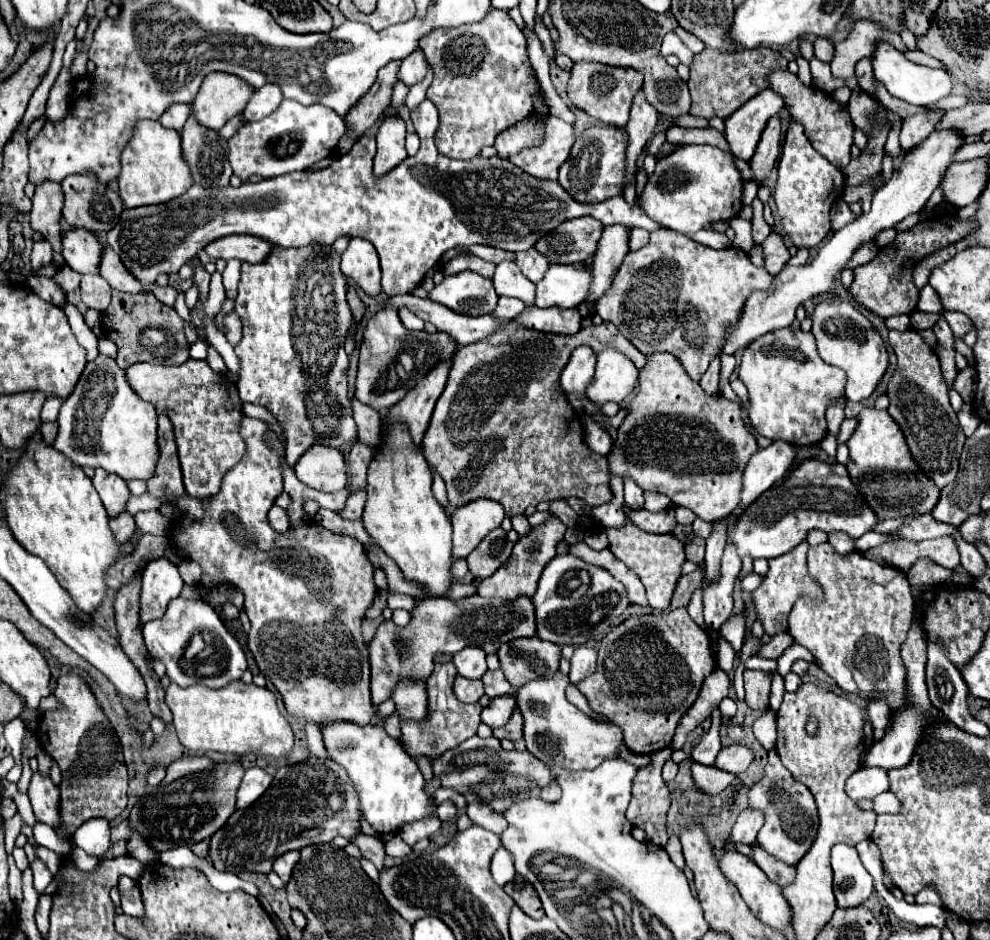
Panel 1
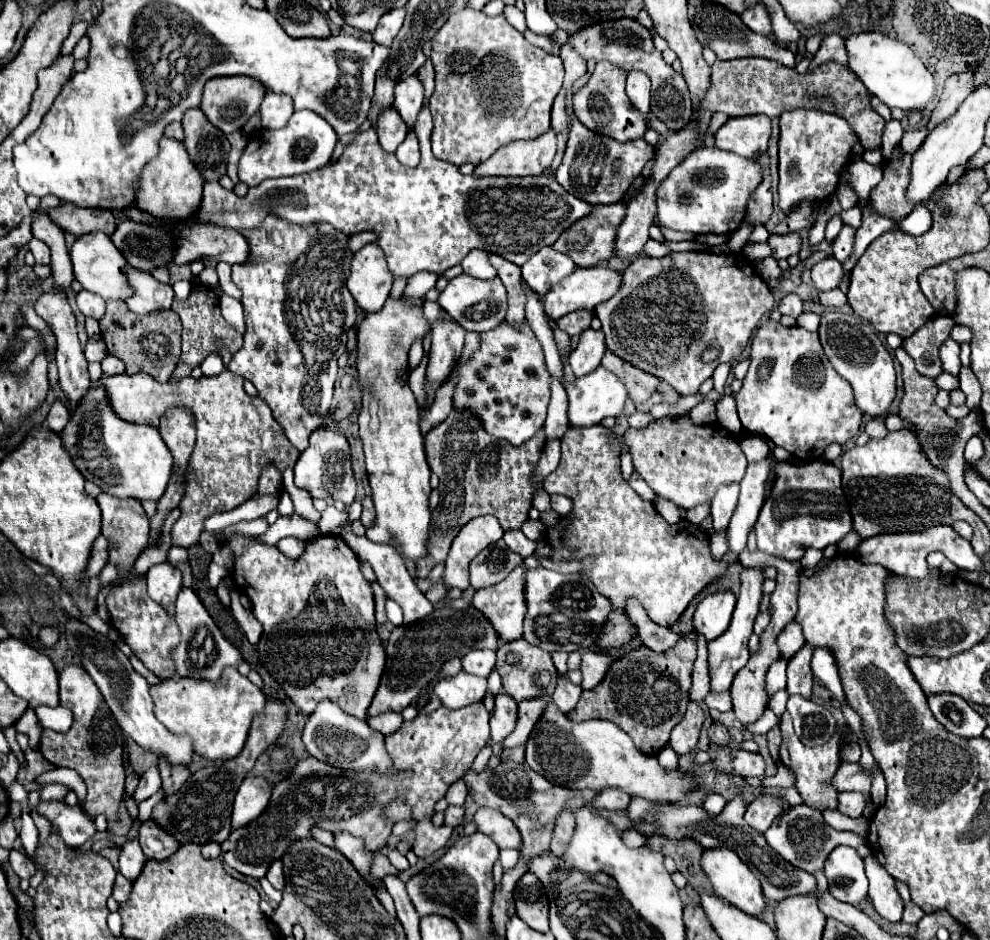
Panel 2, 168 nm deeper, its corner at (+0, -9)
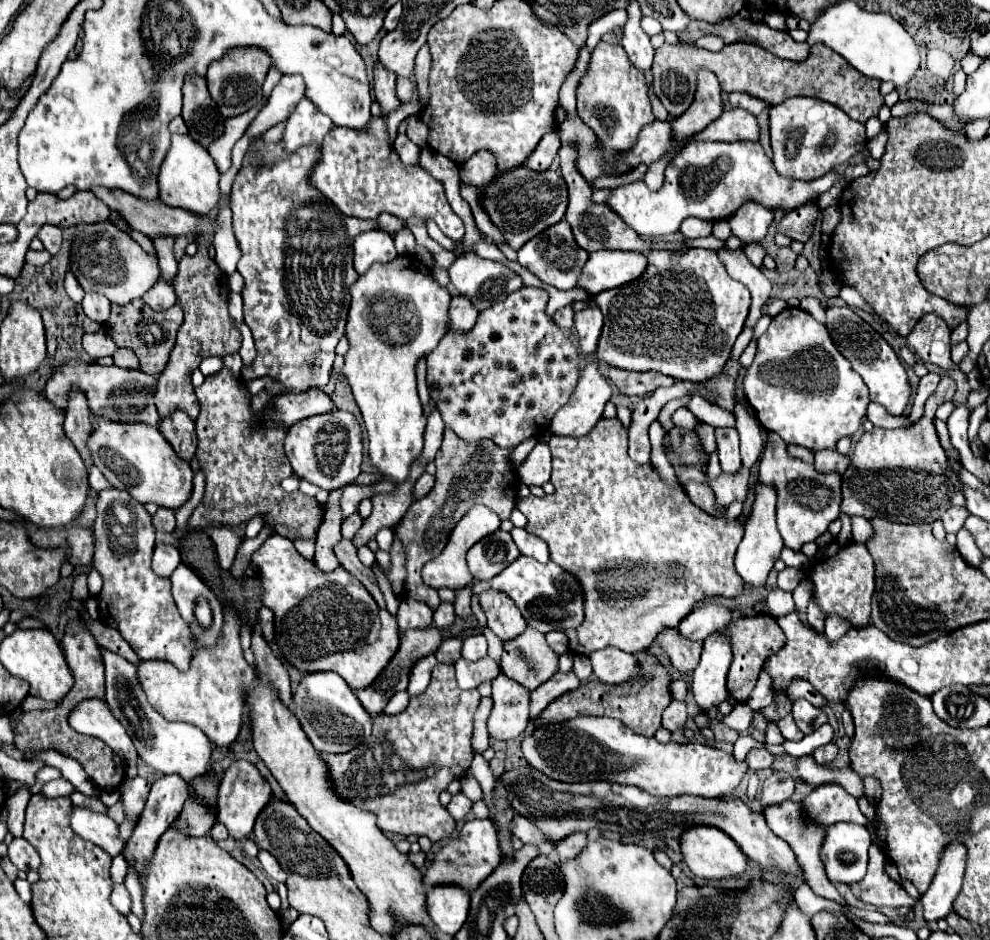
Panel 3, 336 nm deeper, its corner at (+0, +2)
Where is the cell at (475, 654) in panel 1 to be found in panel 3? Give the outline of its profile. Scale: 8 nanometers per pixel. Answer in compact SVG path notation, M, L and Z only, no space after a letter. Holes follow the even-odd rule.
M474 633L474 635L464 639L464 643L462 643L462 657L470 659L470 661L476 661L476 659L486 655L486 649L488 649L486 637L482 633Z

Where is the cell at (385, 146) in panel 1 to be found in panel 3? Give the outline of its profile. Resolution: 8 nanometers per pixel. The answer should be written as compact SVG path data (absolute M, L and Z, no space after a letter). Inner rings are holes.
M380 61L374 63L374 95L376 95L376 101L382 105L384 115L400 105L400 101L394 95L396 77L398 75L392 75L390 71L384 71L384 67L380 67Z

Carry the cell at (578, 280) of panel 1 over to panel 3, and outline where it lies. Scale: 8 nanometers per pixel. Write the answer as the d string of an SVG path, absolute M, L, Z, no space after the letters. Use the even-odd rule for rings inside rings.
M596 251L590 255L588 263L582 269L578 287L586 289L592 295L600 291L620 287L644 275L648 259L644 253L632 251Z

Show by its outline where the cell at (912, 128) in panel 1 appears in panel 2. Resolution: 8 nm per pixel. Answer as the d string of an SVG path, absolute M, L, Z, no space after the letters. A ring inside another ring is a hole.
M962 72L962 74L950 76L946 80L946 84L944 84L944 92L942 92L936 108L930 114L926 130L930 132L940 122L944 122L946 118L950 118L954 114L954 110L958 110L960 102L964 102L964 98L968 98L968 94L972 94L972 90L974 90L974 74Z

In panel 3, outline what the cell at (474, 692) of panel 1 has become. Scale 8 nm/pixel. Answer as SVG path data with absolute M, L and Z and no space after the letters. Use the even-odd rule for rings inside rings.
M488 655L478 661L468 661L462 657L454 663L454 667L456 667L456 681L460 689L476 689L480 683L492 681L500 673L500 665Z

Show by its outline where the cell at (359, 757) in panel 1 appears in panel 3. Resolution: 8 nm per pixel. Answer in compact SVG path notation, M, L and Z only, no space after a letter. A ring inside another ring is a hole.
M332 671L302 675L298 681L298 687L292 693L292 699L294 699L294 713L302 729L306 731L314 749L322 753L352 751L356 745L360 745L362 739L370 737L372 717L366 713L366 709L352 693L348 683Z

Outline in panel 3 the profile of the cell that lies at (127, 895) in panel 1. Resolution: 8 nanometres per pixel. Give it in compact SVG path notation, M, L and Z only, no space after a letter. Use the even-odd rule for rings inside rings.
M116 855L116 857L114 857L110 873L112 873L112 881L114 881L114 883L124 883L124 877L126 877L126 873L128 873L128 863L126 863L126 859L124 859L122 855Z

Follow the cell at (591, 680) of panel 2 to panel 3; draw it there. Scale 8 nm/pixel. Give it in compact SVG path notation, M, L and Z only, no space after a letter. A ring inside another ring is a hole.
M606 647L600 651L594 651L590 655L594 675L608 683L608 685L620 685L628 679L640 677L640 661L636 655L624 653L616 647Z

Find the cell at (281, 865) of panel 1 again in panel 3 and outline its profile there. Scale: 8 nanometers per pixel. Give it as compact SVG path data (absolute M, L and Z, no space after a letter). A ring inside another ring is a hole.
M260 851L260 853L258 853L258 859L260 859L264 871L266 871L274 881L286 881L284 869L280 867L280 863L278 863L268 851Z

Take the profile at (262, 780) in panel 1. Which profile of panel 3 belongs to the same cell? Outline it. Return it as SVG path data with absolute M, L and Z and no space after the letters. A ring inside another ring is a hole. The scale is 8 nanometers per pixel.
M238 759L232 761L232 765L226 769L222 783L220 783L220 795L218 795L218 821L226 825L226 829L230 831L230 835L234 839L244 839L244 835L252 835L252 827L254 821L258 817L258 813L266 807L266 803L272 797L272 789L268 785L268 781L260 775L260 771L256 769L254 763Z

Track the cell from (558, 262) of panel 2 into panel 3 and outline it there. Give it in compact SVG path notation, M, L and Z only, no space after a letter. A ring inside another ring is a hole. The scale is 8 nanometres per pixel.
M562 219L560 223L554 223L552 227L548 227L548 231L536 235L536 239L524 243L522 249L518 249L518 263L522 267L526 267L530 273L534 273L540 281L554 285L556 289L574 289L576 287L576 279L580 277L580 271L584 267L584 263L588 261L588 251L580 249L572 229L568 227L568 223Z

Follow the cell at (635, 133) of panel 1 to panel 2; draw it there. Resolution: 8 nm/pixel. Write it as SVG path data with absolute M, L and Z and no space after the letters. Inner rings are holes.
M630 72L626 82L626 94L636 110L646 118L650 126L650 78L644 72Z

